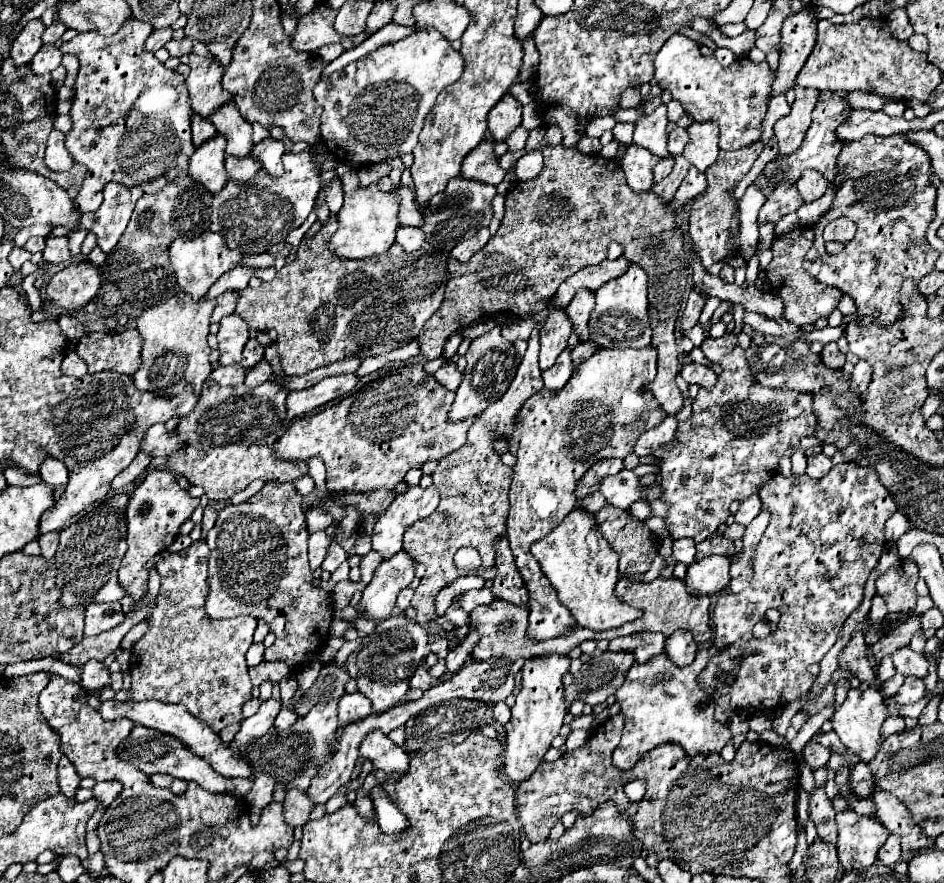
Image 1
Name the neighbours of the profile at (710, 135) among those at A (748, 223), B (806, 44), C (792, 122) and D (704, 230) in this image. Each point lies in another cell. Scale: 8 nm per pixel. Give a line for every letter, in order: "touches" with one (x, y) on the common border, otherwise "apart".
A: apart
B: apart
C: apart
D: touches (714, 162)

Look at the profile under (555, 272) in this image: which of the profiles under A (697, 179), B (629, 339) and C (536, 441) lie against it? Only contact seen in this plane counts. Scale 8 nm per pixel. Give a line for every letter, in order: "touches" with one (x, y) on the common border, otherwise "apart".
A: touches (669, 210)
B: touches (647, 298)
C: touches (653, 380)

